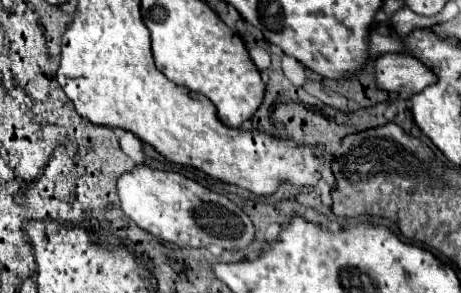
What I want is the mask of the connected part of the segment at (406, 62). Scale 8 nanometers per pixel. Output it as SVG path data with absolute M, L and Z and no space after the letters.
M383 54L375 62L377 84L387 92L417 94L437 82L437 76L411 54Z

